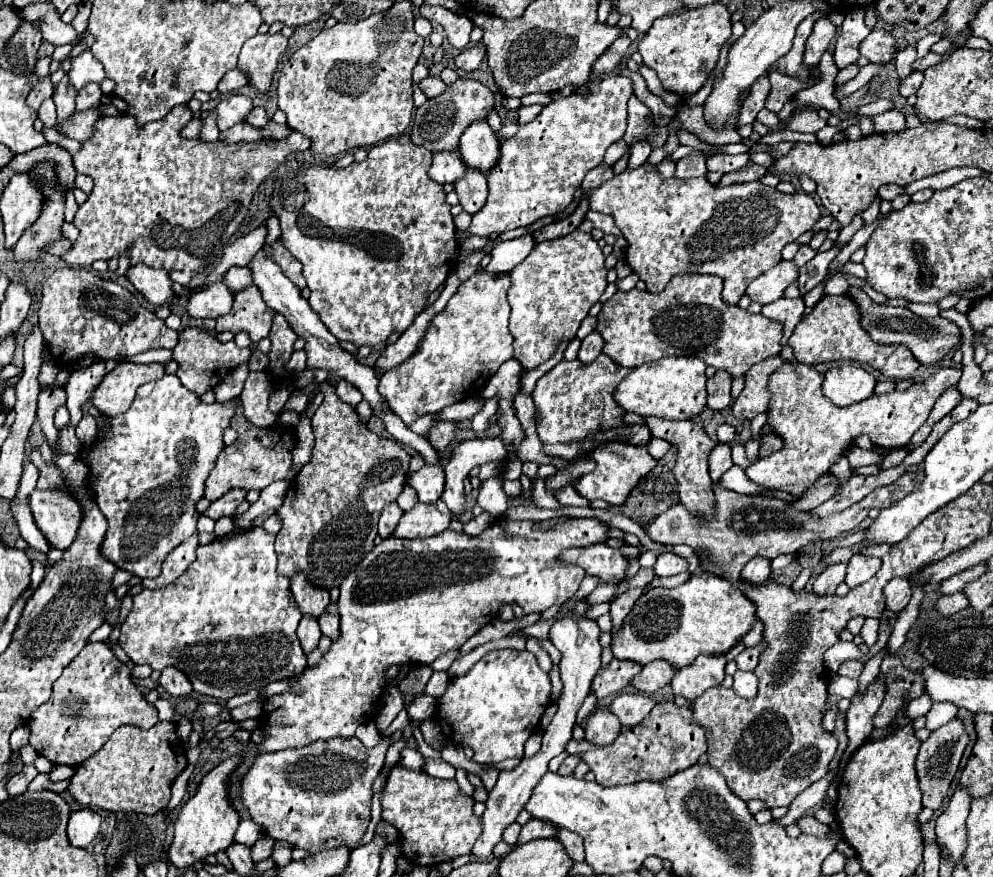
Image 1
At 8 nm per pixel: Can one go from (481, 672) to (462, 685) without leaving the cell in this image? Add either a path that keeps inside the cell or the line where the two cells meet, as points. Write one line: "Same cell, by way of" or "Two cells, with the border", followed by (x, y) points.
Same cell, by way of (471, 678)

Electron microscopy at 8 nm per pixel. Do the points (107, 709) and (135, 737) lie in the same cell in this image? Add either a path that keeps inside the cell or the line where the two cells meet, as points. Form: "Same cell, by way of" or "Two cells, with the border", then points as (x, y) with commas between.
Two cells, with the border (76, 767), (83, 764), (95, 752), (98, 752), (119, 726), (132, 724), (141, 728), (141, 730), (149, 730), (158, 721)

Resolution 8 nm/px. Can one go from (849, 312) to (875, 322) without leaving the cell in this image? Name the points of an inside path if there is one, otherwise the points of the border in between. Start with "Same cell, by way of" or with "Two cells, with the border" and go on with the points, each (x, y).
Two cells, with the border (848, 295), (860, 306), (862, 314), (861, 324), (875, 342), (892, 345), (904, 344), (908, 346), (913, 356), (920, 362), (920, 365)

